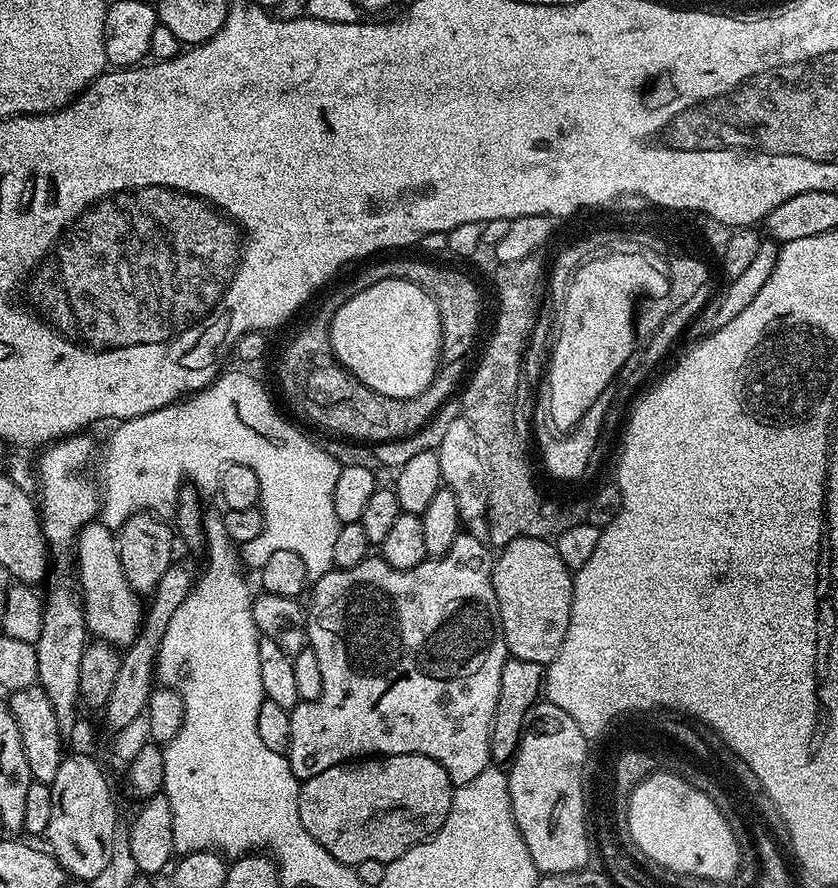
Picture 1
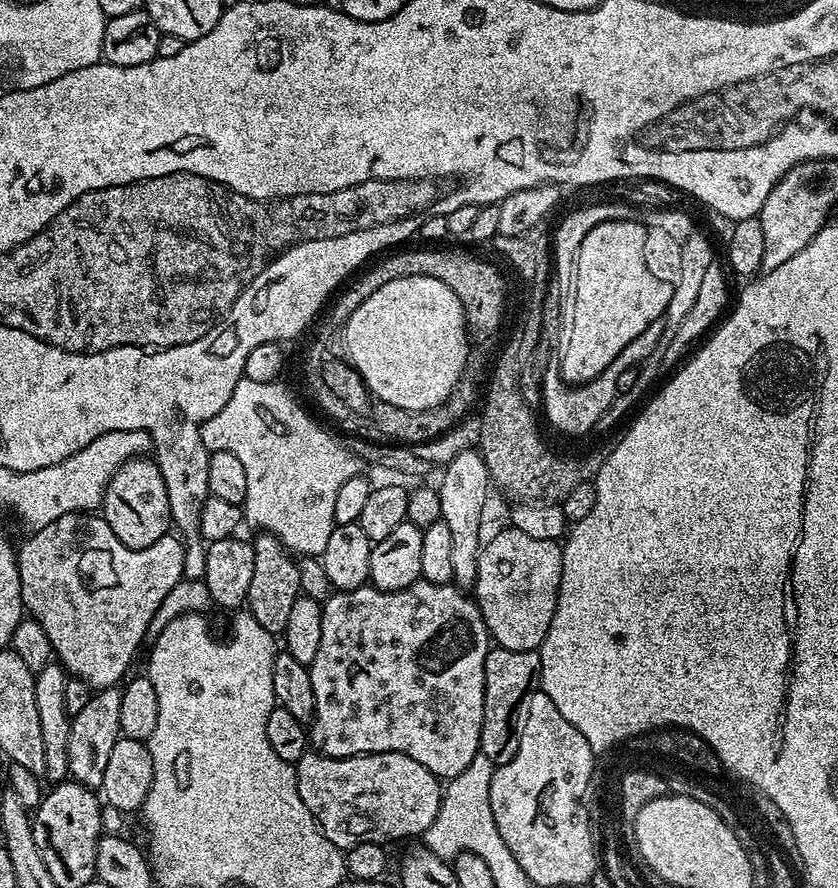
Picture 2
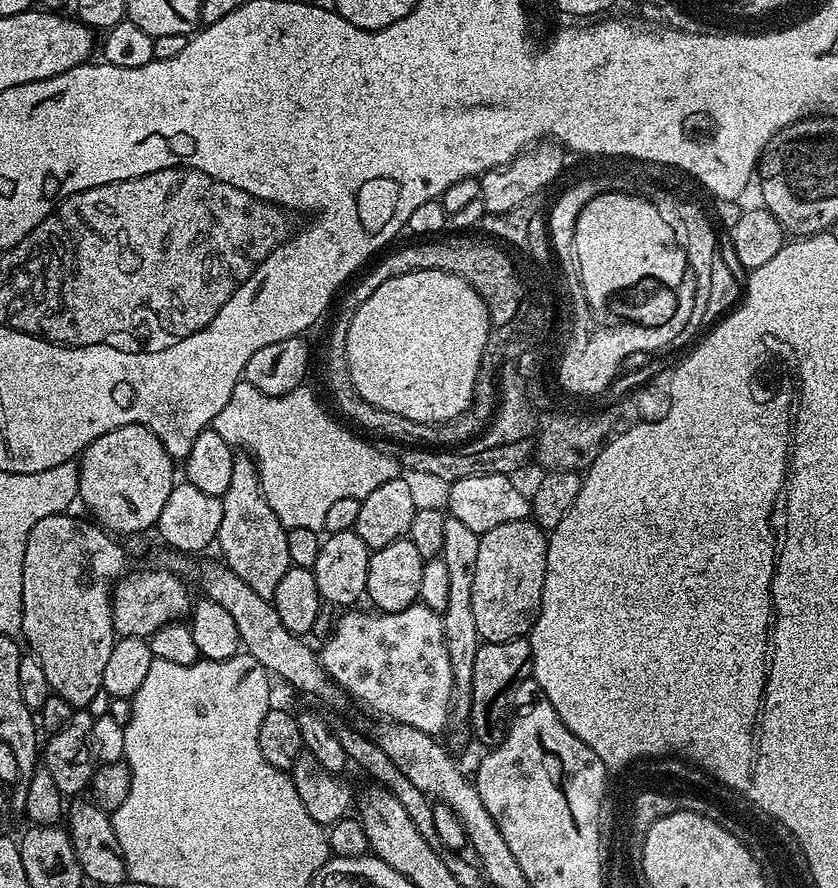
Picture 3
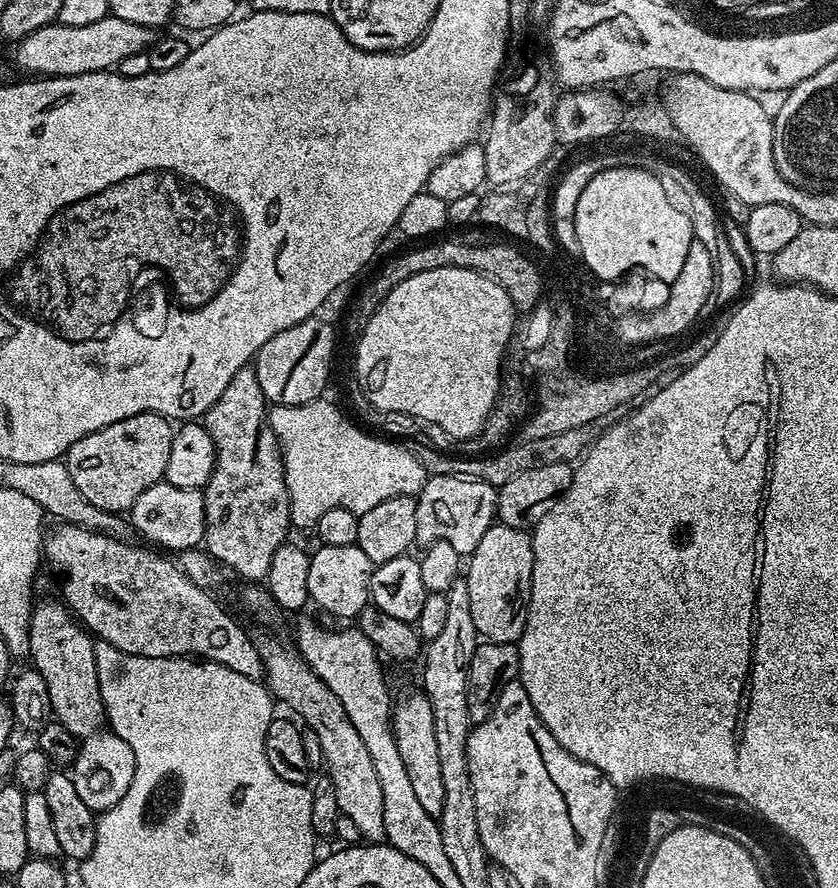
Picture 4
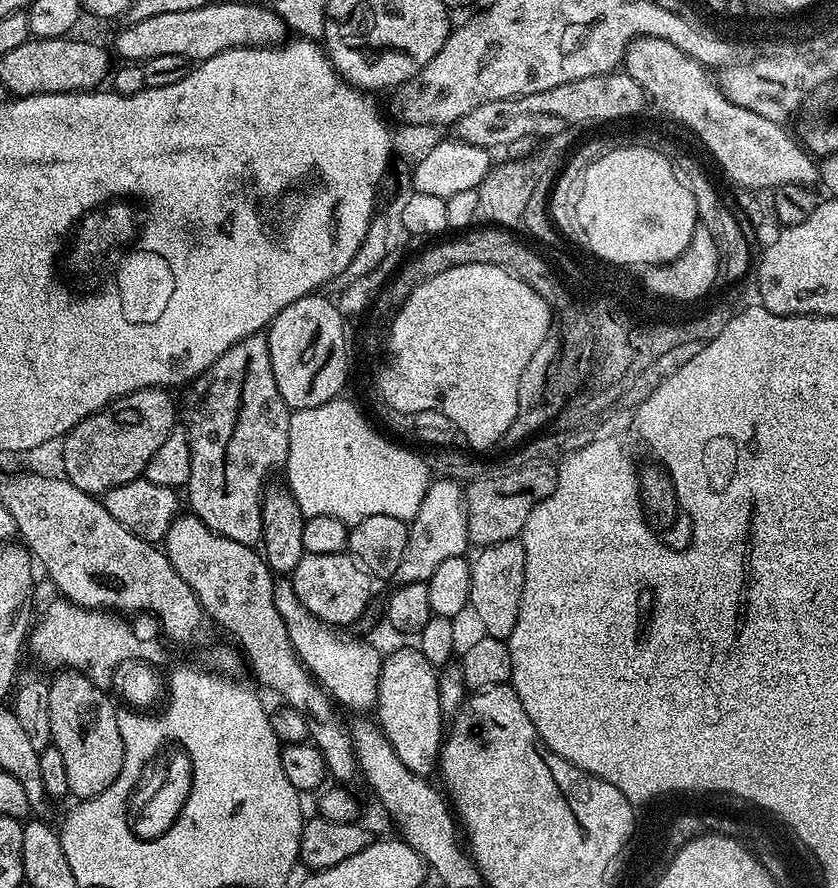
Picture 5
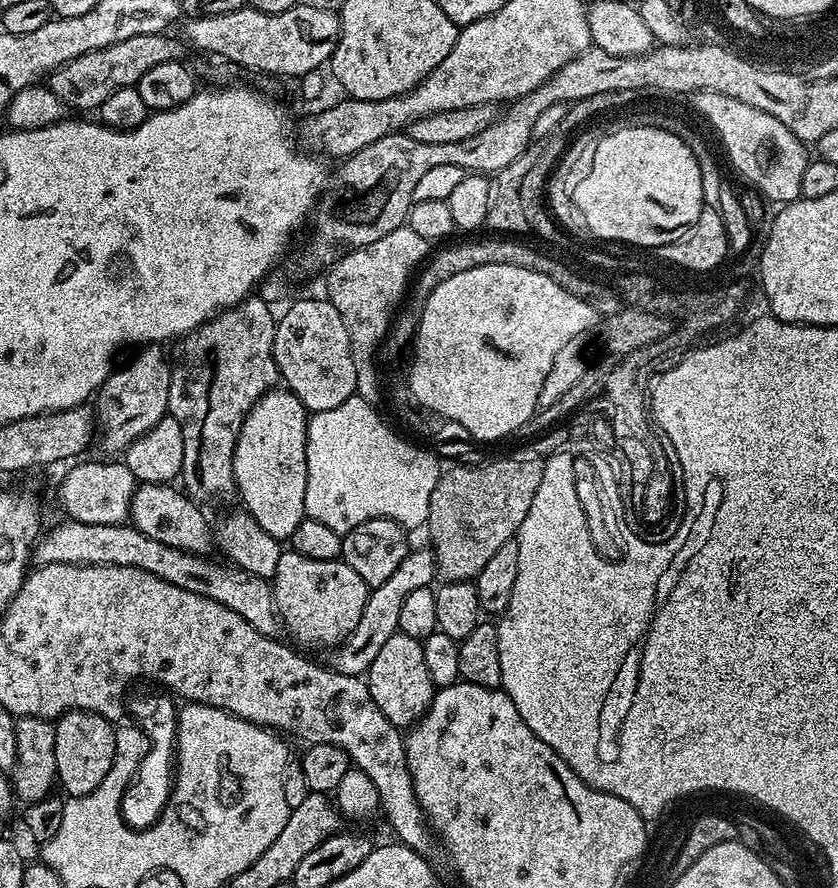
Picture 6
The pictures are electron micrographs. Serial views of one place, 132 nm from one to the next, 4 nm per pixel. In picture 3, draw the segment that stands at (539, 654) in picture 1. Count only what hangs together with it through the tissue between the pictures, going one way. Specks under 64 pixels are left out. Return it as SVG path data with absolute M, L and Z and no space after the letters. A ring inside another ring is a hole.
M532 518L505 522L480 534L470 603L474 606L474 626L483 643L510 642L531 633L542 602L547 553L548 536Z

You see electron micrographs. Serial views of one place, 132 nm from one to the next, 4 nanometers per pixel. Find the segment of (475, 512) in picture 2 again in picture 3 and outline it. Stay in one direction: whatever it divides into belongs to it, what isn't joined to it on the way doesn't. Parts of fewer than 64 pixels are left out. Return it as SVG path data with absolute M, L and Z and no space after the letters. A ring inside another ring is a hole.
M449 518L446 522L446 542L442 542L440 556L446 562L446 570L450 570L450 602L446 602L444 617L444 633L446 634L446 650L450 654L450 670L452 671L452 710L450 724L452 740L460 744L464 740L465 729L469 727L468 715L472 705L472 683L474 682L474 654L481 646L481 638L474 626L474 606L470 603L470 593L474 591L474 566L478 562L478 542L480 534L470 530L465 522Z

